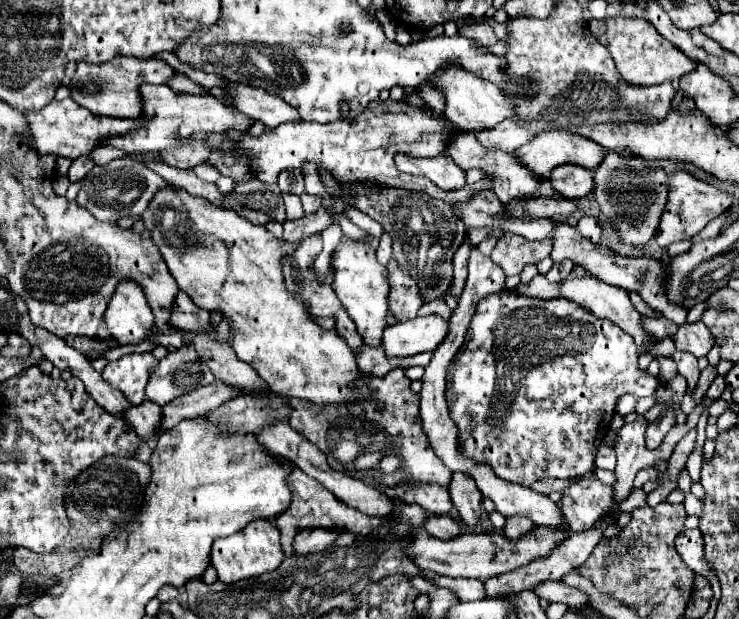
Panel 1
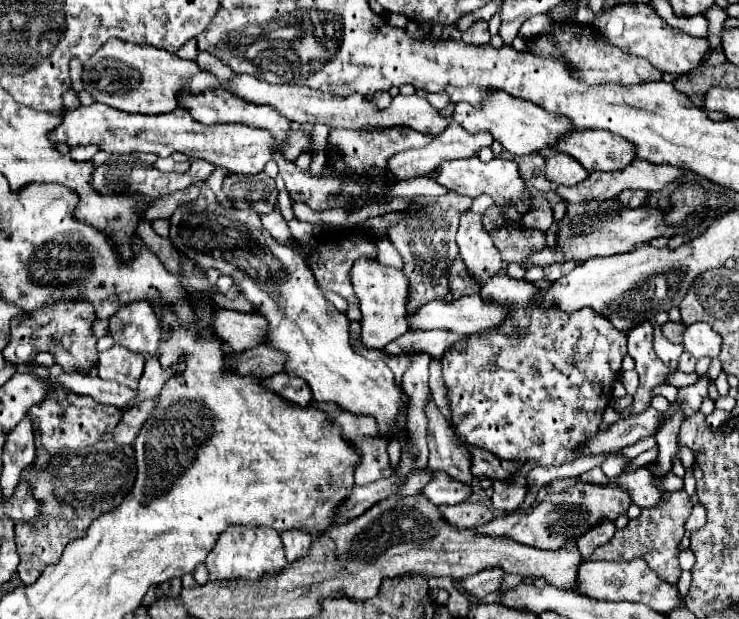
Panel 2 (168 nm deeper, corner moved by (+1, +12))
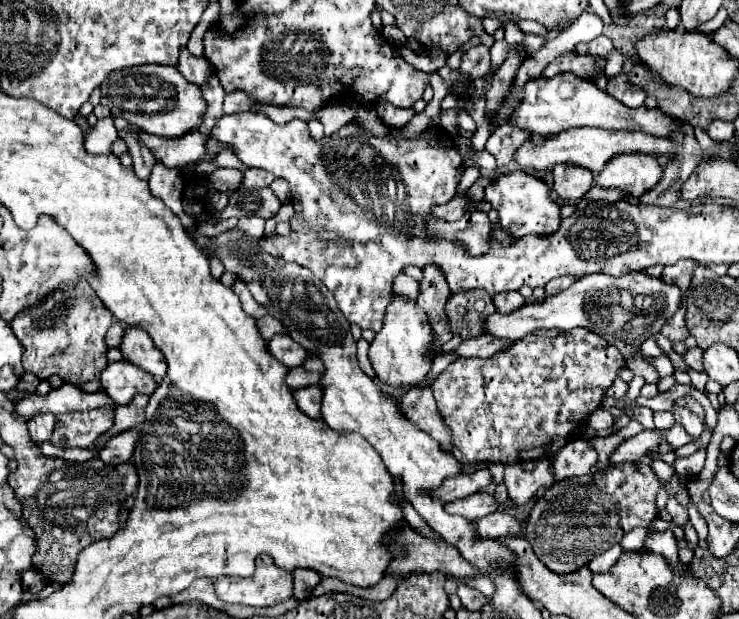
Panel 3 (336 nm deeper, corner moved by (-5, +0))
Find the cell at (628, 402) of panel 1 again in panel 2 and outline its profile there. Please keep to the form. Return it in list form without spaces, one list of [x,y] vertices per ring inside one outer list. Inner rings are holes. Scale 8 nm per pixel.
[[[635,370],[623,372],[623,374],[621,374],[621,382],[623,382],[623,386],[625,386],[627,394],[629,394],[629,396],[633,396],[633,392],[637,390],[637,372],[635,372]]]

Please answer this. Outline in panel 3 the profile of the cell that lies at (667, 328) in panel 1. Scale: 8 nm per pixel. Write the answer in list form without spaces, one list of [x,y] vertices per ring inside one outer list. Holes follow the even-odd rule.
[[[691,348],[683,354],[683,360],[689,368],[695,368],[695,370],[703,370],[703,350],[701,348]]]

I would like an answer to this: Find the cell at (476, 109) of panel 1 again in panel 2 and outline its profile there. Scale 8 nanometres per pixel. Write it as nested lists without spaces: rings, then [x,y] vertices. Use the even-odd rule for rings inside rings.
[[[489,90],[483,96],[481,106],[471,106],[471,104],[455,104],[453,120],[461,124],[467,132],[491,132],[501,146],[513,154],[529,154],[529,152],[539,152],[545,146],[553,146],[559,136],[565,132],[573,130],[573,124],[569,120],[561,120],[561,116],[553,116],[545,112],[541,106],[527,102],[519,96],[499,92],[499,90]]]

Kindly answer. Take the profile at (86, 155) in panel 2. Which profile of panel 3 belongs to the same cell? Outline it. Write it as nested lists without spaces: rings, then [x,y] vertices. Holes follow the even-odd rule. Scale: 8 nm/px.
[[[101,118],[85,138],[85,148],[91,154],[111,154],[111,144],[117,140],[113,118]]]

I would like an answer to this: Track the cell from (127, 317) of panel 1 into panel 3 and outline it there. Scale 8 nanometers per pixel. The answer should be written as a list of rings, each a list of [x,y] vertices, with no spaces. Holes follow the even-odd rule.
[[[127,328],[121,342],[121,352],[127,362],[143,368],[157,380],[161,380],[167,372],[167,360],[163,352],[159,352],[147,332],[139,332],[139,328]]]

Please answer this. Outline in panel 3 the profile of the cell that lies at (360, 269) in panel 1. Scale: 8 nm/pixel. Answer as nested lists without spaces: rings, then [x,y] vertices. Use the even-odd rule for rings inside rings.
[[[395,296],[391,308],[387,308],[381,332],[375,336],[369,348],[369,358],[377,372],[377,378],[393,388],[421,386],[433,366],[433,342],[435,336],[427,322],[427,314],[415,302]]]

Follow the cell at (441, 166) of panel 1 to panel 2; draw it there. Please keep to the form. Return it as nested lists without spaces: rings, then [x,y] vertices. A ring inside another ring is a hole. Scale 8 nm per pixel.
[[[477,156],[473,158],[463,158],[463,160],[451,160],[451,162],[445,162],[443,166],[435,168],[435,178],[441,186],[445,186],[447,190],[453,190],[453,192],[459,192],[463,196],[469,196],[469,198],[477,198],[481,194],[487,194],[495,200],[497,206],[503,206],[507,204],[507,200],[513,200],[517,204],[517,208],[523,212],[523,210],[529,210],[531,204],[529,204],[529,194],[527,194],[527,188],[517,172],[517,164],[511,162],[511,160],[501,160],[501,158],[493,158],[491,162],[481,162]]]

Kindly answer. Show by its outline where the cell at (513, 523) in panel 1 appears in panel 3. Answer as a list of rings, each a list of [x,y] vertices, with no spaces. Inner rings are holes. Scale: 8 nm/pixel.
[[[543,457],[534,461],[535,469],[530,472],[522,470],[520,464],[505,465],[503,483],[509,490],[509,498],[517,506],[529,502],[542,484],[550,487],[555,482],[547,460],[549,459]]]

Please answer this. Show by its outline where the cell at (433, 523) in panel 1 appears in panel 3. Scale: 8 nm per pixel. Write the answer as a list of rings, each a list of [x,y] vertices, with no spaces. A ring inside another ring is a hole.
[[[493,512],[483,520],[477,520],[477,530],[481,536],[489,538],[507,538],[521,534],[521,522],[507,512]]]

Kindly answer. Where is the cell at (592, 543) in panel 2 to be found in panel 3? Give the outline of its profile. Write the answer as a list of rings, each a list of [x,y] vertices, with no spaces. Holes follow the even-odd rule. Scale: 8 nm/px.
[[[615,544],[615,546],[611,546],[603,556],[597,556],[595,560],[591,560],[591,564],[587,564],[589,566],[589,570],[591,572],[607,572],[613,564],[615,564],[615,560],[621,556],[621,546],[619,544]]]

